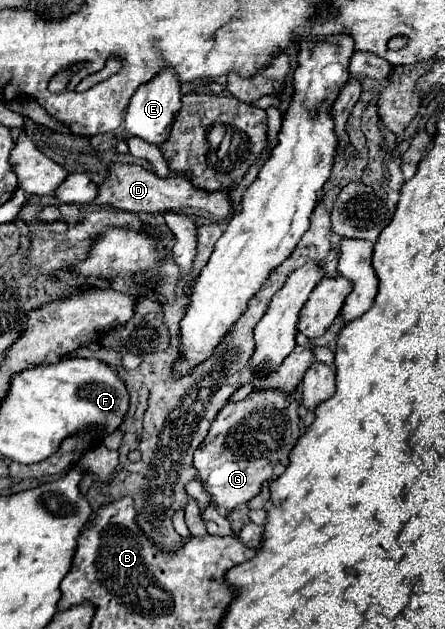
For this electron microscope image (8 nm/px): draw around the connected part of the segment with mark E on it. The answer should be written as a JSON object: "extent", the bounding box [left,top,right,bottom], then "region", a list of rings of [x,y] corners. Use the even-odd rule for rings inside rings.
{"extent":[124,68,182,146],"region":[[[162,68],[162,72],[158,72],[158,76],[154,80],[146,82],[144,86],[140,86],[136,90],[136,94],[128,106],[128,112],[126,112],[126,120],[124,120],[126,132],[130,136],[138,136],[150,144],[160,146],[170,136],[170,126],[182,106],[180,98],[182,98],[182,94],[180,94],[180,82],[178,82],[176,70]]]}

